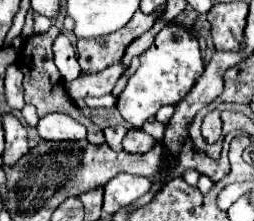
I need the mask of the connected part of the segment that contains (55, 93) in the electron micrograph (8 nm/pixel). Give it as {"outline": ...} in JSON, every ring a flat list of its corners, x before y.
{"outline":[[51,26,45,34,33,34,33,36,29,36,29,38,23,40,23,48,21,48,19,56,17,56,17,66,23,68,23,62,25,62,25,60,27,60,27,64,29,64,29,76,25,76,25,80,23,80,23,86,25,86,25,102,37,108,39,118,43,118,43,116,47,116,47,114,51,114,51,112,69,114,69,116,75,118,77,122,85,124,85,128,87,128,87,140,89,140,91,144,105,144,103,130,101,130,97,124,93,124,85,114,81,114,81,110,73,104,73,100,69,98,67,90,63,88,65,84,63,84,63,80,61,80,61,74,59,74,57,66,53,64,53,50,51,50,53,40,55,40,59,34,61,34,61,30,59,30,57,26]]}

